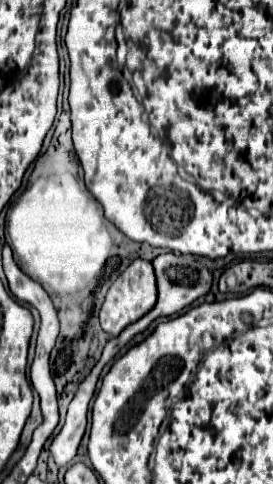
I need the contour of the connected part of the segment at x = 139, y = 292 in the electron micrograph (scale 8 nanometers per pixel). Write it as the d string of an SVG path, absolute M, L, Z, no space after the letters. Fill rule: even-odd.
M134 260L108 288L108 294L104 298L104 304L100 308L100 326L110 336L118 336L130 322L142 318L156 300L156 280L154 280L154 268L146 260Z

